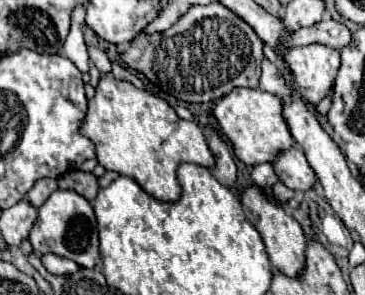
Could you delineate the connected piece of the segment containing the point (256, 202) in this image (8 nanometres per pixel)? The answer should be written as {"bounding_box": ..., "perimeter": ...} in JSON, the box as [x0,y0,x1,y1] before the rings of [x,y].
{"bounding_box":[242,187,306,279],"perimeter":[[[250,187],[250,189],[244,191],[244,195],[242,195],[242,209],[246,213],[246,219],[250,219],[250,223],[260,233],[260,237],[264,241],[264,247],[266,247],[266,253],[270,257],[270,263],[280,273],[296,279],[304,271],[304,265],[306,265],[306,237],[302,233],[300,223],[294,217],[290,217],[282,207],[270,203],[262,195],[262,191],[258,187]]]}

